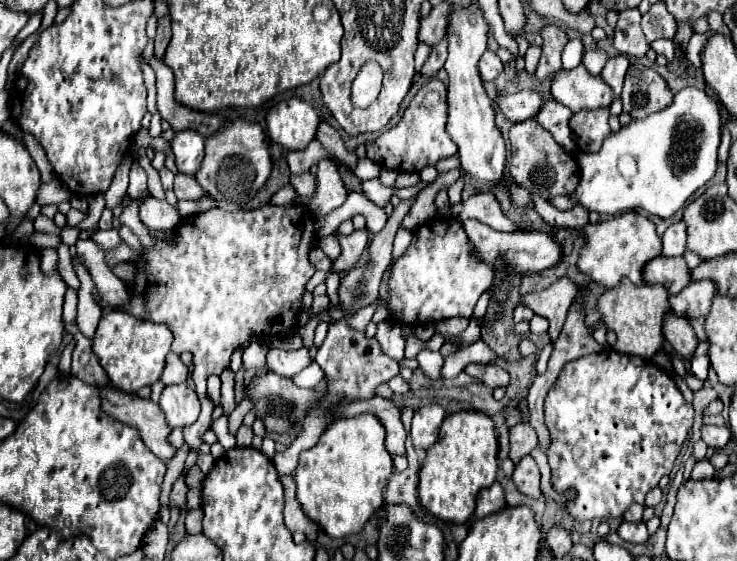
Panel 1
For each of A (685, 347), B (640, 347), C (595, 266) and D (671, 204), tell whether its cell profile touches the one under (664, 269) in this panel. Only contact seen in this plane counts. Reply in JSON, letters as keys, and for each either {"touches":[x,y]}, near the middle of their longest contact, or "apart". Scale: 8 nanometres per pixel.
{"A":"apart","B":{"touches":[659,283]},"C":{"touches":[647,263]},"D":"apart"}

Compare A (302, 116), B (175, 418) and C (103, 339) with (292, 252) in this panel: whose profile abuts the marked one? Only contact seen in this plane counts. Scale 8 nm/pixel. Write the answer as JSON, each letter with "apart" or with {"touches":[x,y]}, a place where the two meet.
{"A":"apart","B":{"touches":[199,409]},"C":{"touches":[152,321]}}

